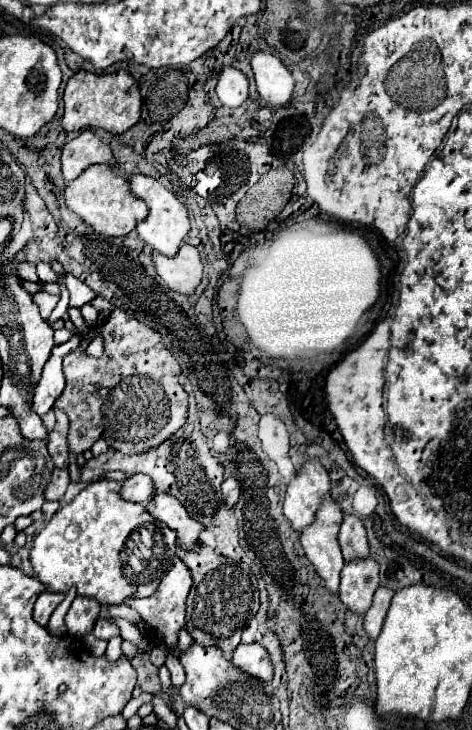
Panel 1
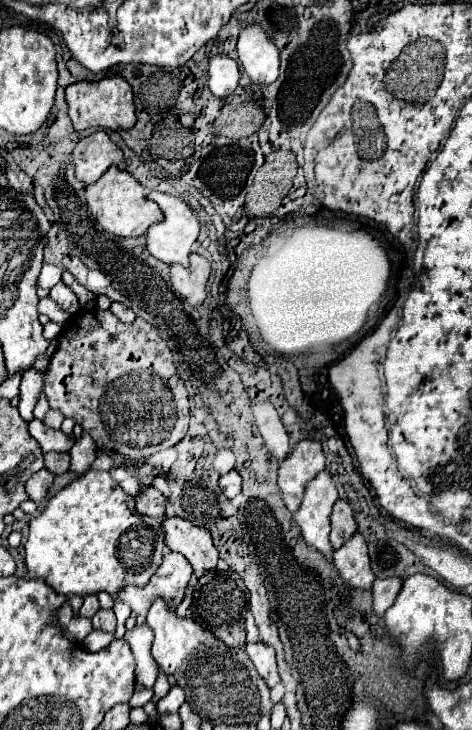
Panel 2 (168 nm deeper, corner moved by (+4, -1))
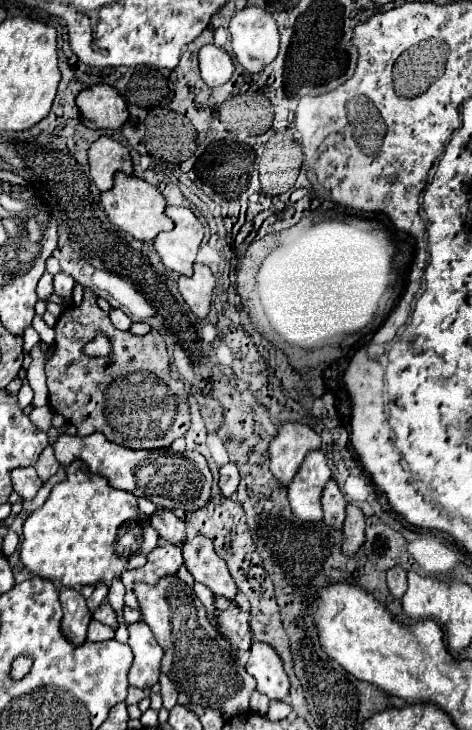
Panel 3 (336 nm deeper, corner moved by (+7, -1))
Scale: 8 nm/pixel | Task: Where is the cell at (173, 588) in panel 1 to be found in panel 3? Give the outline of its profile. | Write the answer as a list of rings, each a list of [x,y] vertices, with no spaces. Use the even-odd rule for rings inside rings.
[[[158,544],[150,552],[148,564],[144,568],[122,574],[122,584],[126,586],[126,592],[134,592],[134,584],[138,584],[138,582],[156,584],[160,578],[176,574],[182,564],[184,564],[182,562],[182,550],[178,546]]]

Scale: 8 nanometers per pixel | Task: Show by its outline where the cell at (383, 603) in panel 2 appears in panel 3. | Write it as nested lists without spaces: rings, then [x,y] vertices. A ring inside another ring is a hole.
[[[400,566],[386,572],[386,582],[388,582],[390,594],[394,598],[402,598],[402,594],[406,592],[406,572]]]

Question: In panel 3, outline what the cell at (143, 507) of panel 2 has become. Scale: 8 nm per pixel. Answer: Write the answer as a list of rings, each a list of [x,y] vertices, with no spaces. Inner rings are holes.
[[[158,508],[152,516],[150,516],[150,524],[152,528],[162,536],[166,538],[168,542],[180,546],[184,542],[184,522],[180,518],[174,516],[172,510],[166,510],[166,508]]]

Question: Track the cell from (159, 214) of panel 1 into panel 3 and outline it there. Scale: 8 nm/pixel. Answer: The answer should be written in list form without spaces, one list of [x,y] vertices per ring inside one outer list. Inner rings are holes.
[[[166,206],[164,212],[174,220],[174,230],[160,232],[154,238],[154,248],[166,268],[190,276],[198,246],[204,238],[204,228],[190,208]]]

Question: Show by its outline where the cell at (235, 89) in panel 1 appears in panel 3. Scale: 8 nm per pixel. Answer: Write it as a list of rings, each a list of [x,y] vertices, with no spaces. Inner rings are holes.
[[[208,44],[204,48],[200,48],[198,52],[198,60],[200,60],[200,74],[202,80],[214,88],[214,86],[222,86],[230,80],[232,72],[234,72],[234,62],[232,58],[218,46]]]

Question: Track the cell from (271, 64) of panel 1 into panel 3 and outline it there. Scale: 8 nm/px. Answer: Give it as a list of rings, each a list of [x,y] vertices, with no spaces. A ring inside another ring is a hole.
[[[244,8],[230,20],[232,50],[248,74],[262,72],[278,54],[276,20],[262,8]]]

